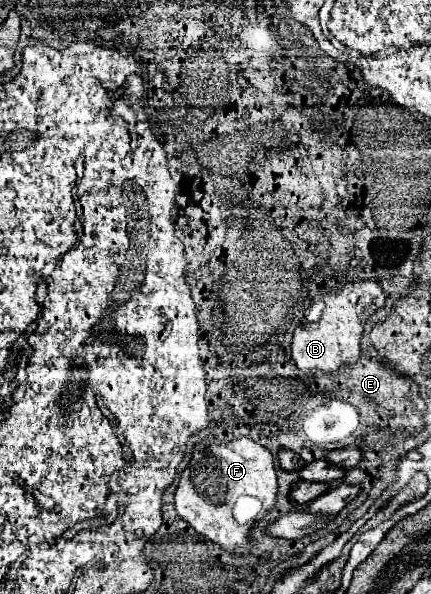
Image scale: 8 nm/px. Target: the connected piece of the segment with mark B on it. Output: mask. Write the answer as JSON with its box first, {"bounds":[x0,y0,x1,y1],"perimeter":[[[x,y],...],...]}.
{"bounds":[291,280,385,376],"perimeter":[[[373,280],[361,284],[345,282],[341,290],[333,290],[331,294],[327,294],[327,308],[323,306],[323,302],[315,302],[307,316],[307,320],[315,324],[305,324],[297,328],[293,334],[291,354],[297,368],[303,370],[307,376],[313,376],[313,370],[321,370],[333,376],[339,368],[357,362],[361,356],[361,334],[365,330],[365,324],[383,306],[385,306],[385,294],[381,286]]]}

